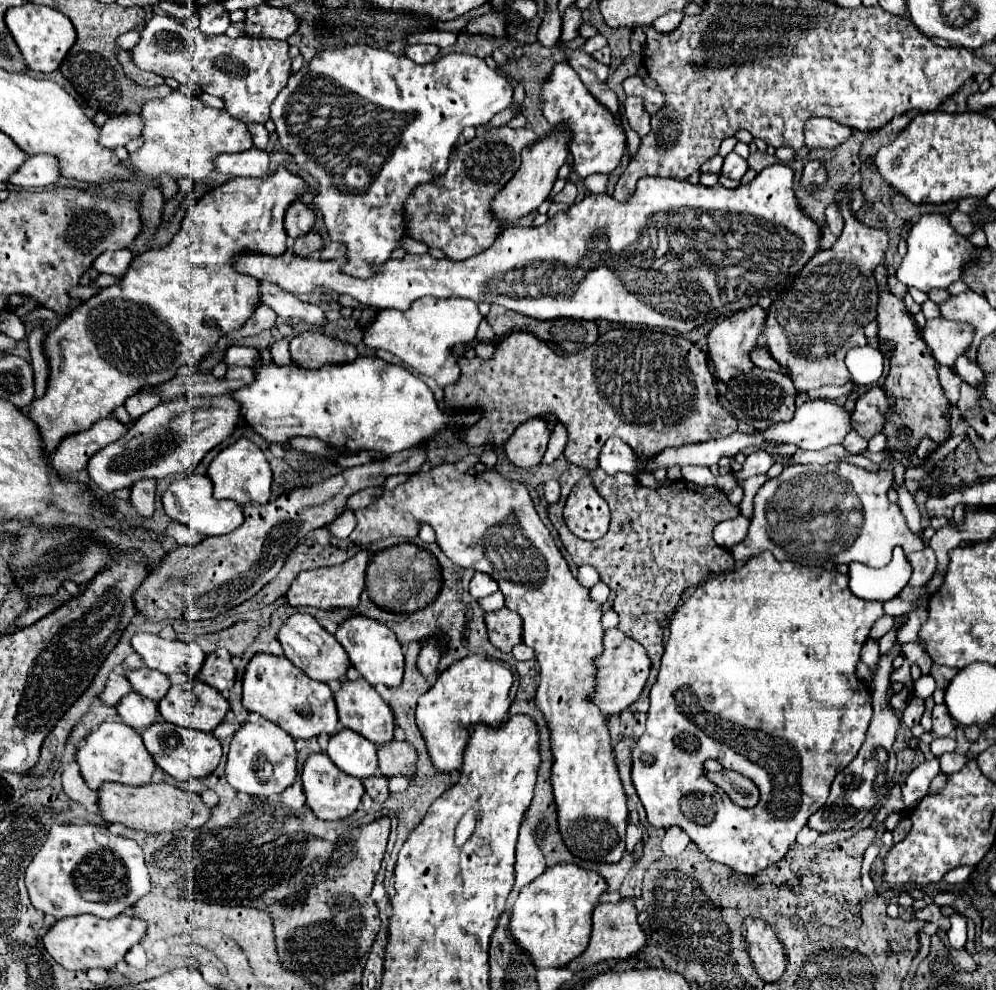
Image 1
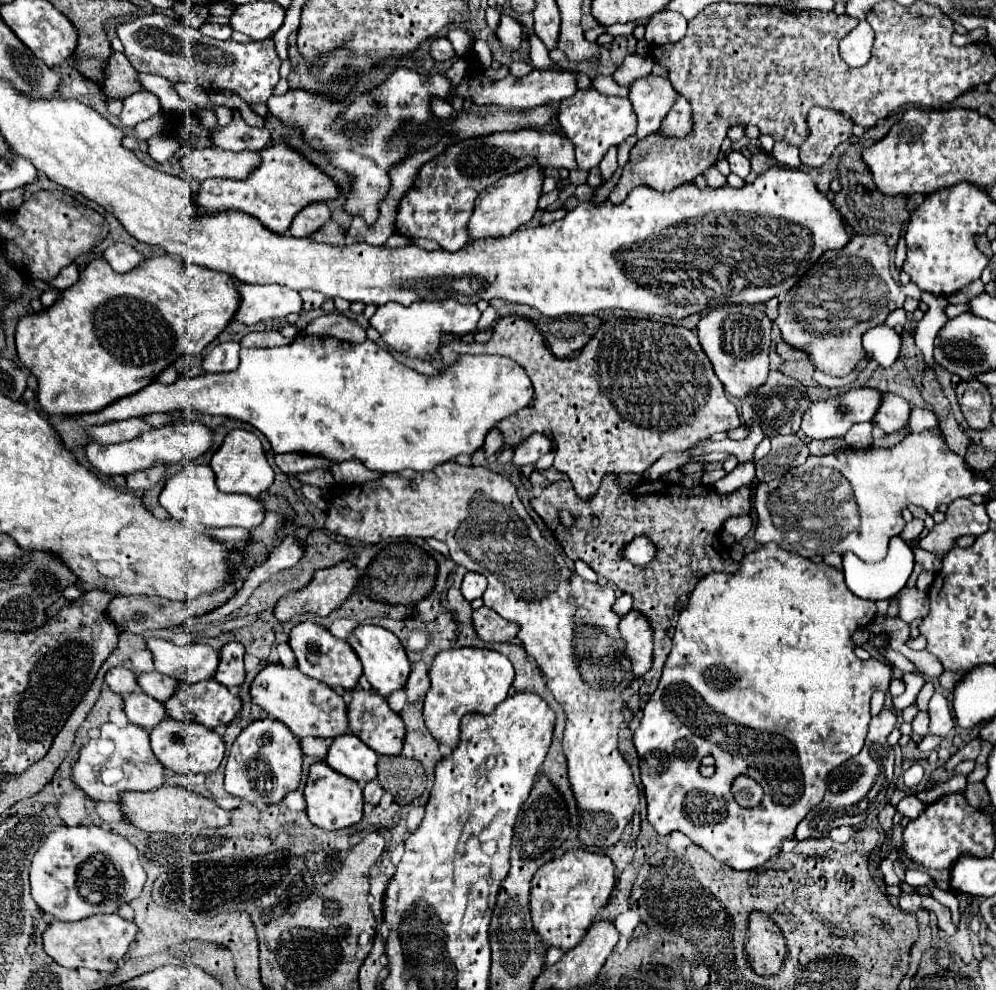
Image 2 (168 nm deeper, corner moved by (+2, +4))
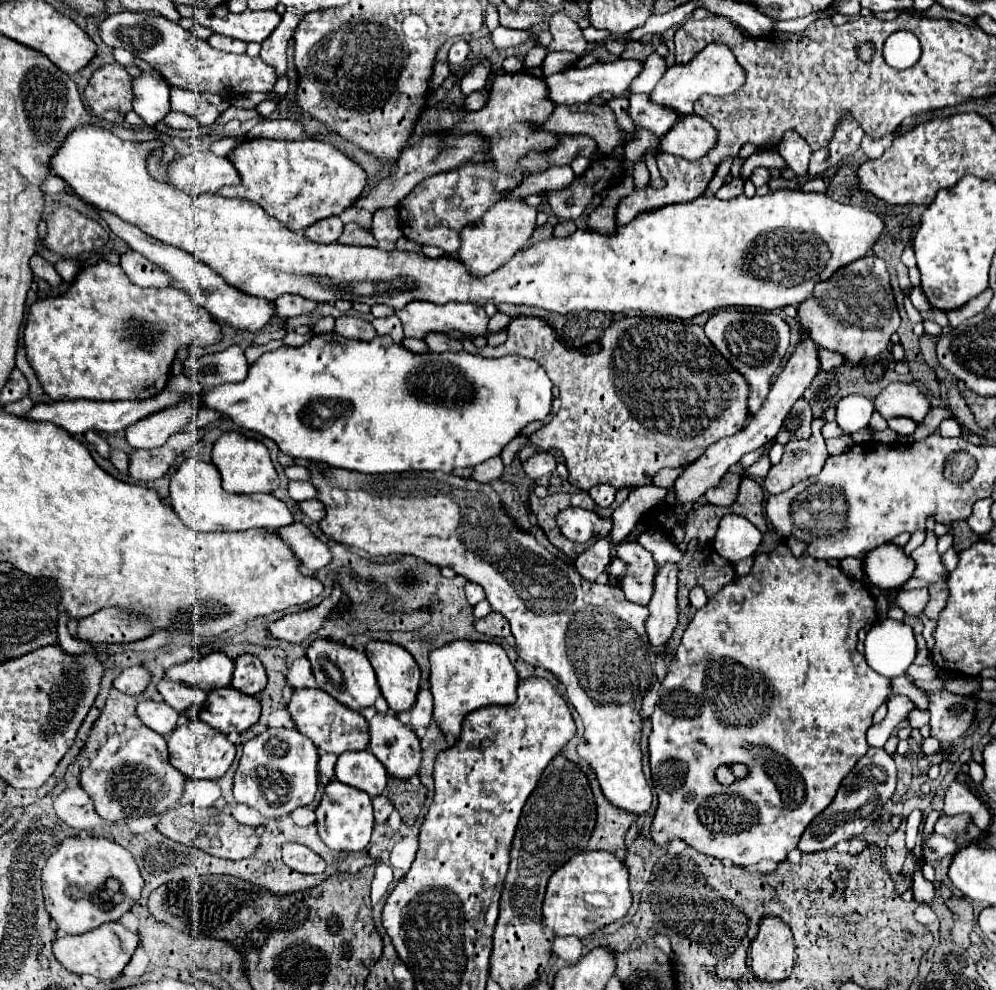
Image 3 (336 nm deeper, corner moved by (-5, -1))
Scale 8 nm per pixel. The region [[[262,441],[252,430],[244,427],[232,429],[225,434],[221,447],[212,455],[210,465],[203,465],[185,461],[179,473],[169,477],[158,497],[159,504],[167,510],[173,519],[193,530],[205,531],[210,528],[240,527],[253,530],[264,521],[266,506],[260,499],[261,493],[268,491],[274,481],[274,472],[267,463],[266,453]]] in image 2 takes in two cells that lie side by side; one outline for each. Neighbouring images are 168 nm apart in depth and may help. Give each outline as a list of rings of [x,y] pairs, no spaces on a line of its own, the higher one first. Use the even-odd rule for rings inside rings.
[[[244,427],[232,429],[225,434],[221,447],[213,453],[210,461],[219,491],[260,498],[261,493],[270,489],[274,481],[274,472],[267,463],[267,452],[264,451],[262,443],[252,430],[246,430]]]
[[[185,461],[179,473],[169,477],[158,497],[159,504],[173,519],[193,530],[205,531],[210,528],[240,527],[253,530],[264,521],[266,506],[260,498],[245,494],[222,493],[216,484],[210,465]]]

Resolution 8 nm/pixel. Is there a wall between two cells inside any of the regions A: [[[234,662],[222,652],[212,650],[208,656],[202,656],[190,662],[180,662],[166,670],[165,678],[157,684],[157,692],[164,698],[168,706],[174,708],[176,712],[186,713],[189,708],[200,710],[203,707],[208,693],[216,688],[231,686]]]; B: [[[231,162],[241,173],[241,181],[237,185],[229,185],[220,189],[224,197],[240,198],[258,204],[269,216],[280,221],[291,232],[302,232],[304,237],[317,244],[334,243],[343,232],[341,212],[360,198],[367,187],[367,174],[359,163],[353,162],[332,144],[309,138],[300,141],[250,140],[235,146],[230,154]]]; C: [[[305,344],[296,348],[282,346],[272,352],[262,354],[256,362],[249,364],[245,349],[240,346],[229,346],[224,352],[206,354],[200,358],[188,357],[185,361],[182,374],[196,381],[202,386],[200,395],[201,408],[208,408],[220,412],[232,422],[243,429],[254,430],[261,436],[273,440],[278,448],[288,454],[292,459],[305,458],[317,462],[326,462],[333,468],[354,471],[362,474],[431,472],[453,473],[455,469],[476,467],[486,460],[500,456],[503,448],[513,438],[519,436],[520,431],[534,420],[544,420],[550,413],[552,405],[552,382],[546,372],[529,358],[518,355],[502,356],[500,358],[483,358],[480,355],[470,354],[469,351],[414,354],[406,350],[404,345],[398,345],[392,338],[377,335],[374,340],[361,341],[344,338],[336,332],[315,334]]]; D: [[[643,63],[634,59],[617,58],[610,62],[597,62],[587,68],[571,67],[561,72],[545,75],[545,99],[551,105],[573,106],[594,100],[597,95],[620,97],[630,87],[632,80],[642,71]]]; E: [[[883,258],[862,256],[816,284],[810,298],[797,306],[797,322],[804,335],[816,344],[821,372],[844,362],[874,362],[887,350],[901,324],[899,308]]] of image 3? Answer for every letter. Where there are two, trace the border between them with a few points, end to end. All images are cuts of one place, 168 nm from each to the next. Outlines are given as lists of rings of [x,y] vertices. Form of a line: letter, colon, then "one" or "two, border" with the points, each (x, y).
A: two, border (165, 677), (194, 685), (207, 693)
B: two, border (337, 215), (330, 215), (314, 221), (302, 232)
C: two, border (249, 364), (243, 379), (237, 382), (213, 385), (203, 390)
D: one
E: two, border (817, 347), (837, 352), (845, 361)

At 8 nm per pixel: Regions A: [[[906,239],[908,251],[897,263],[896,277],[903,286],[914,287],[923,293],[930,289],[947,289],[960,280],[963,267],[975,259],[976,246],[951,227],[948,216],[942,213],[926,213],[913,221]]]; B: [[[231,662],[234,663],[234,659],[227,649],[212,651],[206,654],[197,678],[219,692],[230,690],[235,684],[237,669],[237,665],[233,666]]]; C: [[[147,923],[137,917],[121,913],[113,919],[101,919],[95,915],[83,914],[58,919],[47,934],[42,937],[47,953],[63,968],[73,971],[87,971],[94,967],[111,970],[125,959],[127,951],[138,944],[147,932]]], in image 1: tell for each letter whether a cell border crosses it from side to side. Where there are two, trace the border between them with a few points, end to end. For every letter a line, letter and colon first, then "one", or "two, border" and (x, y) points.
A: one
B: one
C: one

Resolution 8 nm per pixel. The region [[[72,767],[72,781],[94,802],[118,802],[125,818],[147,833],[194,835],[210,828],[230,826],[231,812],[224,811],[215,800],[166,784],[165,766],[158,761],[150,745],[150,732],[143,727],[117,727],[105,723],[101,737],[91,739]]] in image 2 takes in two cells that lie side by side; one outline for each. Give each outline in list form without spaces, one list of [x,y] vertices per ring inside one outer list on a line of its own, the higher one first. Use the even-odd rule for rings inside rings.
[[[105,723],[101,727],[101,737],[91,739],[72,767],[72,781],[86,797],[94,802],[120,802],[125,792],[150,792],[166,784],[165,766],[158,761],[150,745],[150,732],[143,727],[127,725],[117,727],[115,723]]]
[[[165,784],[150,792],[125,792],[122,793],[119,804],[125,818],[147,833],[194,835],[210,828],[230,826],[231,812],[224,811],[215,800],[188,791],[185,787]]]

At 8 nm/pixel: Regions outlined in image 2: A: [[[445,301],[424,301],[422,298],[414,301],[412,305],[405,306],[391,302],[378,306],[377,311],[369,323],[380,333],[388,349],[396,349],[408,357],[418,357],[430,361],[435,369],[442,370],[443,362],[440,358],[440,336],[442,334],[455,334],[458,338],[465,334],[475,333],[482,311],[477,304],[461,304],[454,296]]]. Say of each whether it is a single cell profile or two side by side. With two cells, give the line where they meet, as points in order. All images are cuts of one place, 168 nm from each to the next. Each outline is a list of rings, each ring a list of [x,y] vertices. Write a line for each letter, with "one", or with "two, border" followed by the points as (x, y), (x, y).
A: one

